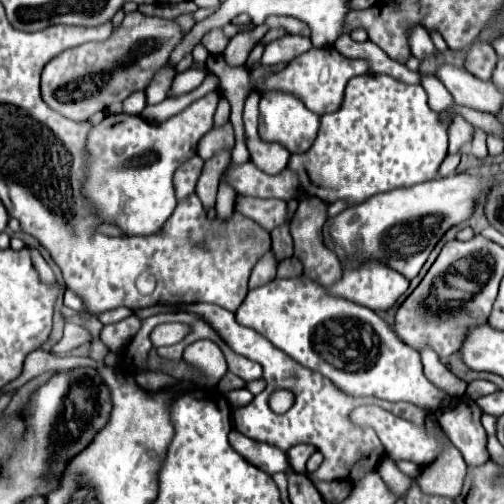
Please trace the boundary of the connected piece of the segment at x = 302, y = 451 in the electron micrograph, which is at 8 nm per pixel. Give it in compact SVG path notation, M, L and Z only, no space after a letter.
M295 445L295 447L291 447L291 449L287 451L291 469L297 471L297 473L307 473L307 471L305 471L305 463L307 463L307 459L311 457L313 451L315 451L313 445Z

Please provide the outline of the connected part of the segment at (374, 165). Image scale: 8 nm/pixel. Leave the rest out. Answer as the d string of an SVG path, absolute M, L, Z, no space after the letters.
M365 73L353 77L347 83L341 109L321 117L319 137L315 139L311 149L291 155L287 167L297 173L305 193L321 199L323 203L345 201L347 207L353 207L363 203L371 195L435 179L443 159L447 157L447 129L451 125L451 119L451 115L441 119L439 113L429 109L427 93L421 85L407 85L389 75Z

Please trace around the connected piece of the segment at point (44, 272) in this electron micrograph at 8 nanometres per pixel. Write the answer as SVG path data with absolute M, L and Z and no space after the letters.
M29 249L31 251L31 259L33 259L33 265L35 265L35 269L37 269L37 273L39 273L39 279L45 285L53 285L53 281L55 281L55 275L53 275L53 270L48 265L47 261L43 257L41 257L41 253L37 251L37 249Z

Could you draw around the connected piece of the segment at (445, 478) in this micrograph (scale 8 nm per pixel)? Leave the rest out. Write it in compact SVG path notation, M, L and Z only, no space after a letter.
M449 447L441 453L435 463L429 463L419 475L419 485L429 495L457 497L461 493L461 485L465 481L467 465L461 453L455 447Z

